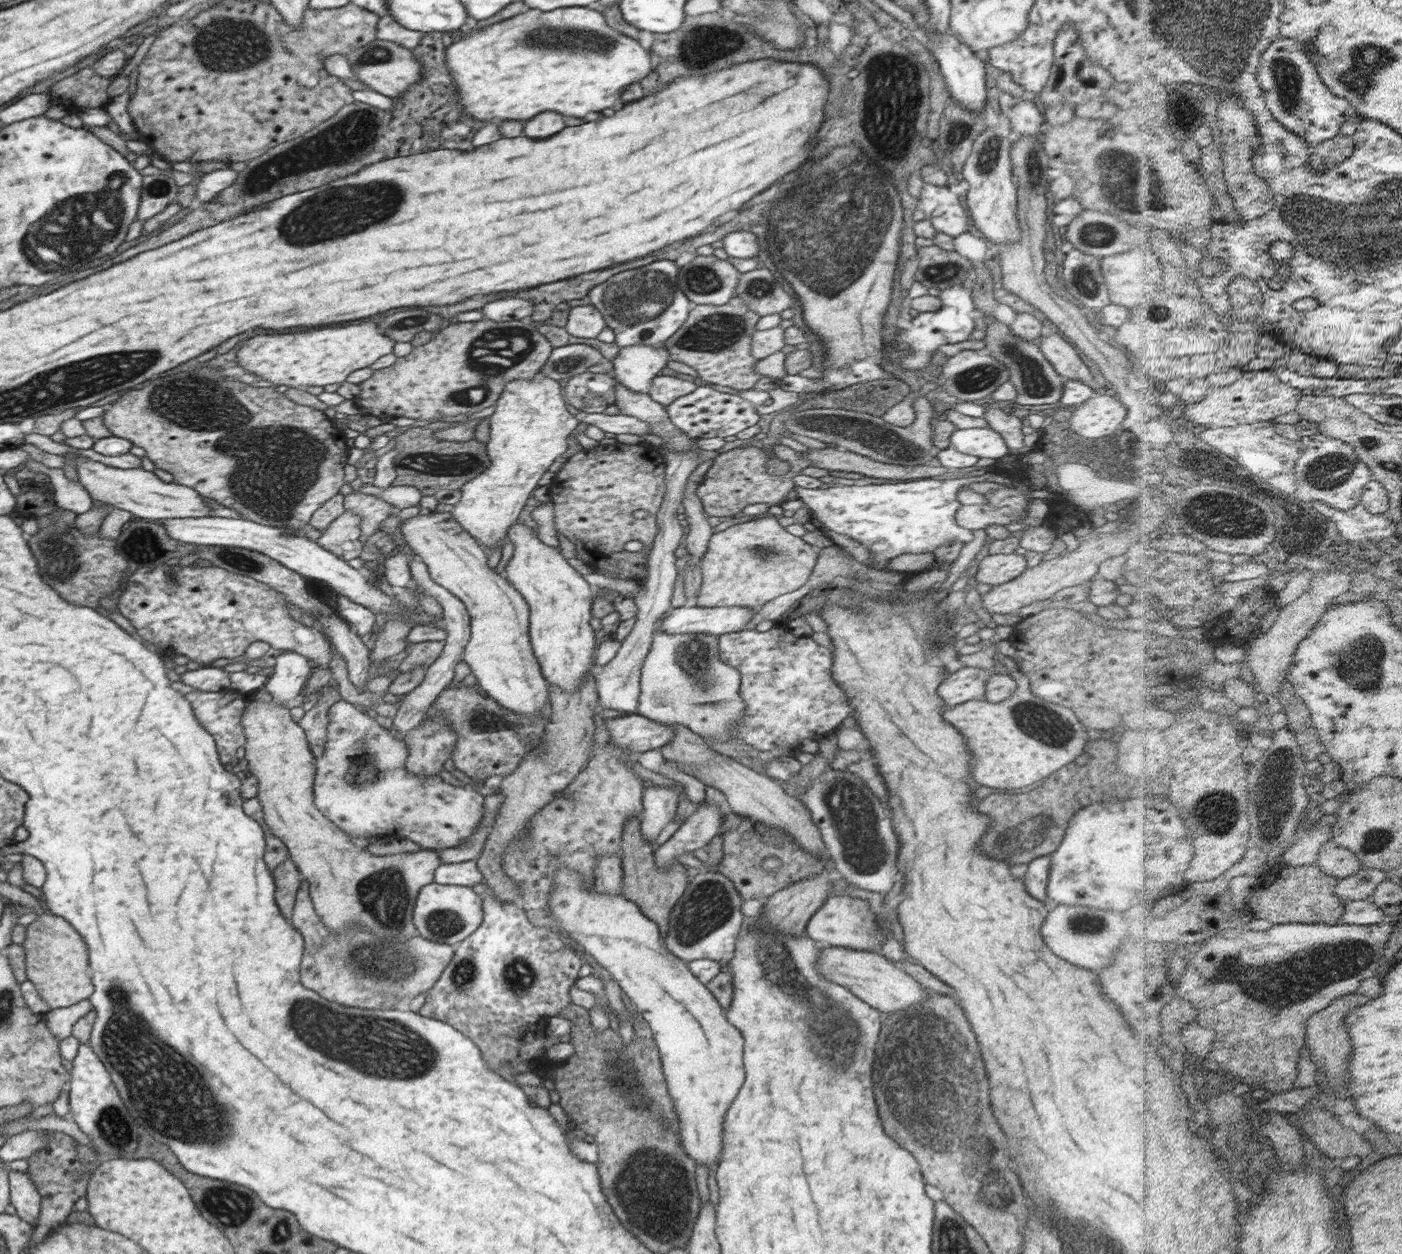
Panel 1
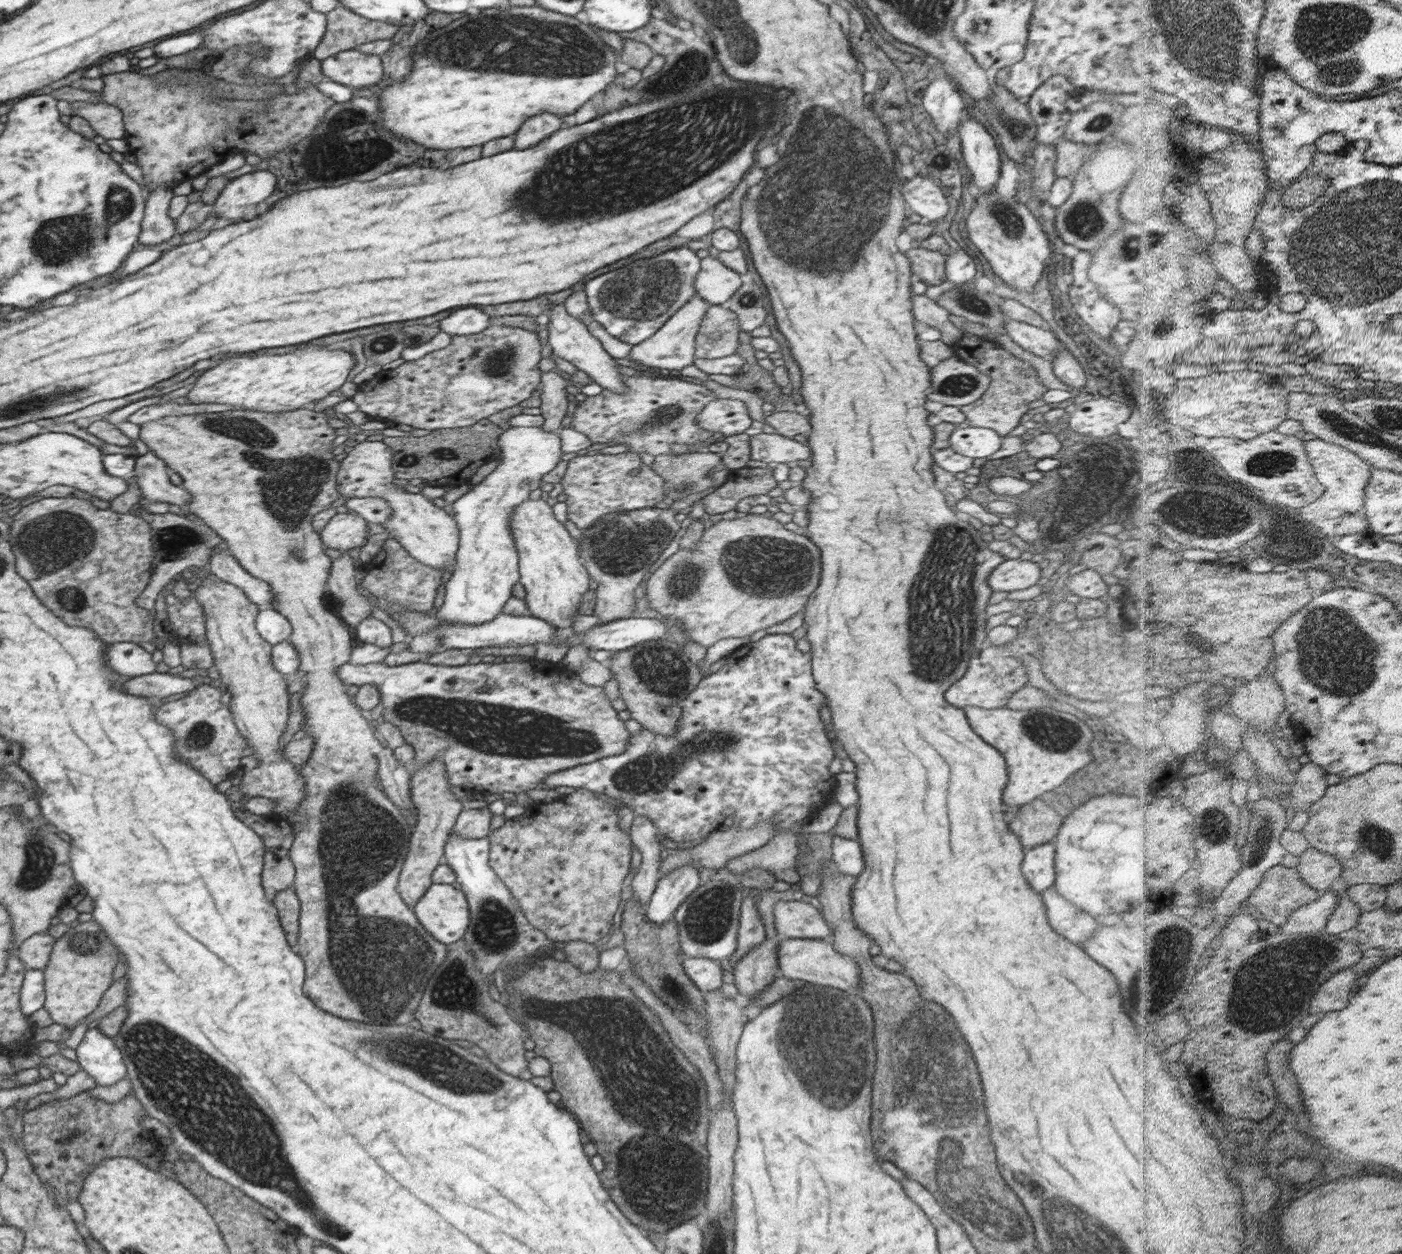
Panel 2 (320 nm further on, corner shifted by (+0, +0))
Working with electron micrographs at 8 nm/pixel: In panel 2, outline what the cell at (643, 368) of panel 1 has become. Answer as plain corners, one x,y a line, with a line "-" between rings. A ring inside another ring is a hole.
694,293
663,325
658,332
642,343
632,346
628,358
662,370
682,370
693,364
695,359
696,334
702,319
709,309
709,302
698,293

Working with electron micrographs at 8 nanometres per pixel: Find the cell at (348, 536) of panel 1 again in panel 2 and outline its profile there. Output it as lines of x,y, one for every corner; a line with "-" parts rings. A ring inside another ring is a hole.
357,551
341,552
342,556
331,561
330,575
327,582
328,593
340,602
338,616
350,627
356,627
372,614
370,601
360,595
355,579
360,565

